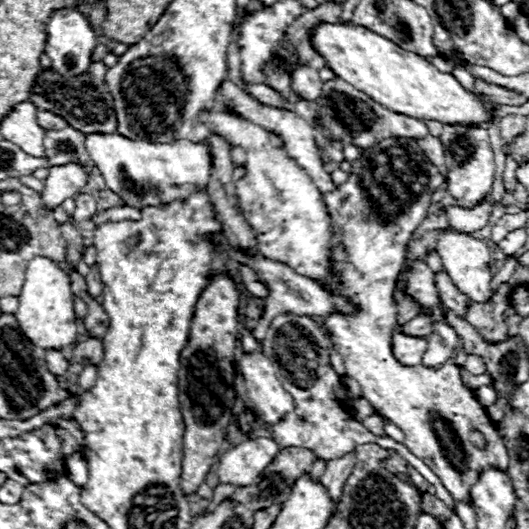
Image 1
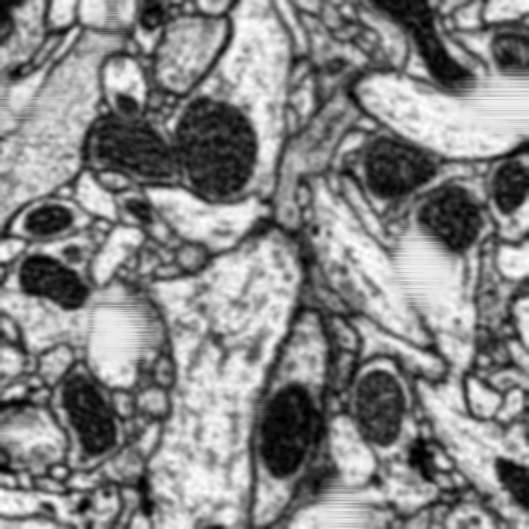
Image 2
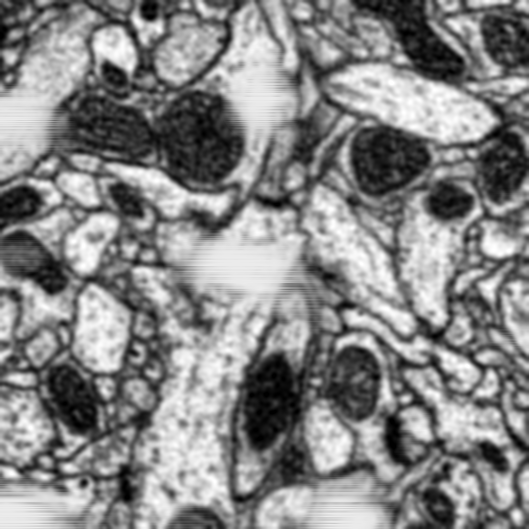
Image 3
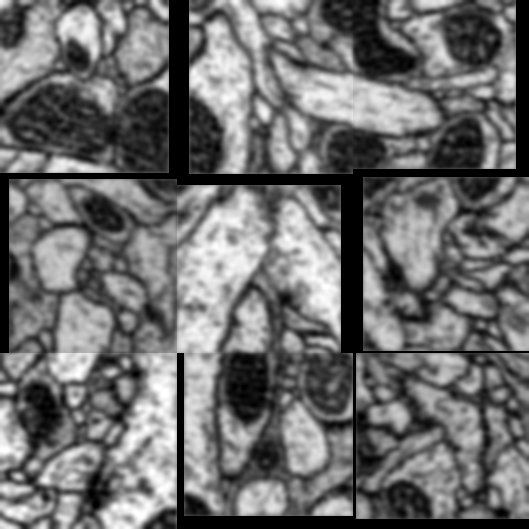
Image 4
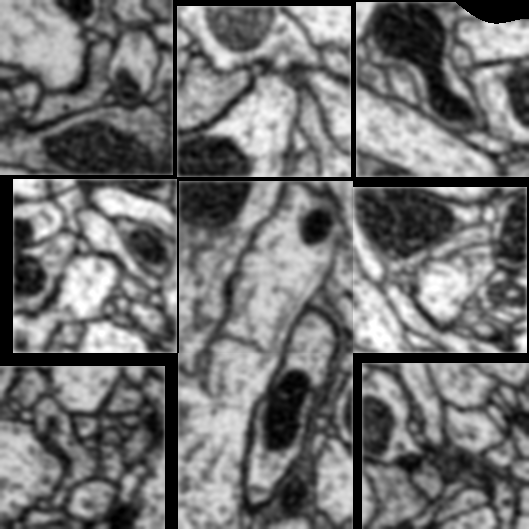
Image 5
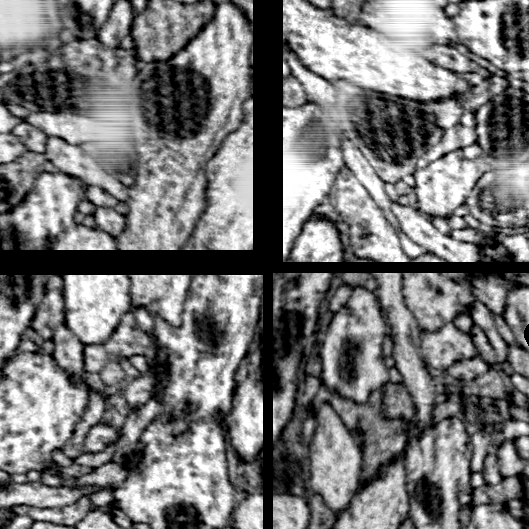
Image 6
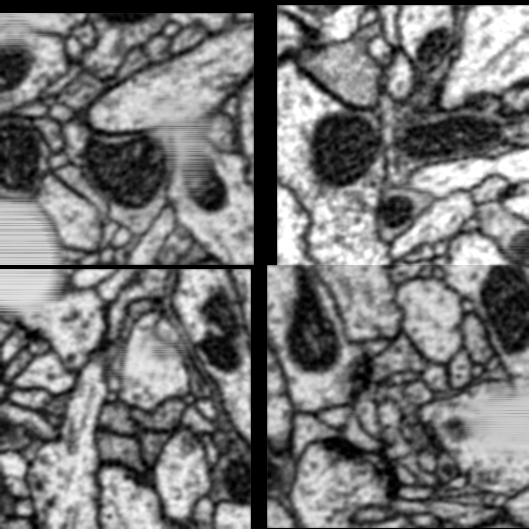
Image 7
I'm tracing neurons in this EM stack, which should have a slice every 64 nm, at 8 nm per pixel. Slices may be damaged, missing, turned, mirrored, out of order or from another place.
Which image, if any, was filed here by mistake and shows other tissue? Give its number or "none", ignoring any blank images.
none

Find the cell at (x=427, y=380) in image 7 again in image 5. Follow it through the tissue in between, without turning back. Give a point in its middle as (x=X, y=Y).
(x=88, y=426)

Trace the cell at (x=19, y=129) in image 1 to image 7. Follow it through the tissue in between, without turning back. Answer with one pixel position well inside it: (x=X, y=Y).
(x=443, y=218)

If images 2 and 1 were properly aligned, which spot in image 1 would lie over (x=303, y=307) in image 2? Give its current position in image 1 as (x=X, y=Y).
(x=222, y=261)

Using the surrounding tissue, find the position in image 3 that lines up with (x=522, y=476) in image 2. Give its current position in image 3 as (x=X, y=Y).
(x=502, y=455)

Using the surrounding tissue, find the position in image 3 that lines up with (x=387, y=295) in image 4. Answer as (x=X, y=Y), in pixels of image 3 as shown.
(x=403, y=289)

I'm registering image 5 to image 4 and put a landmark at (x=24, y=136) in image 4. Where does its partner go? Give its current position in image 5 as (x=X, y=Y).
(x=70, y=164)

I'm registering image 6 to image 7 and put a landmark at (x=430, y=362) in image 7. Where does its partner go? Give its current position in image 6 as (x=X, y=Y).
(x=97, y=340)

